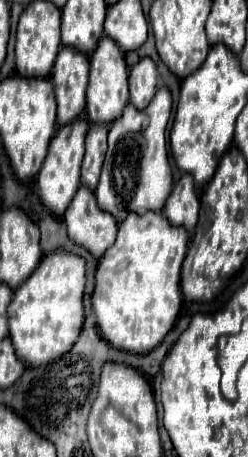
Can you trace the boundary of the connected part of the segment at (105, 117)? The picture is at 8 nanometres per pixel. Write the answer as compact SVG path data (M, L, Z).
M109 39L99 41L95 53L89 57L89 85L87 85L87 119L97 125L111 125L123 113L123 107L129 103L127 89L127 63L121 49Z

